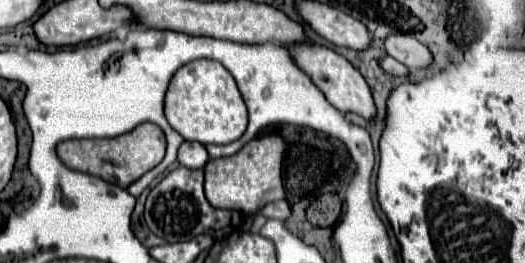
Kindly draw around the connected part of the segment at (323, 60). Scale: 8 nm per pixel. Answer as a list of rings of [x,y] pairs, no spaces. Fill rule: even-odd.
[[[298,43],[290,51],[292,51],[292,57],[298,63],[298,67],[304,69],[314,79],[314,83],[324,91],[326,99],[334,107],[338,107],[342,113],[354,111],[354,113],[362,115],[366,121],[372,121],[376,117],[376,105],[374,105],[368,83],[342,55],[334,53],[332,49],[328,49],[324,45],[314,45],[314,43]]]

